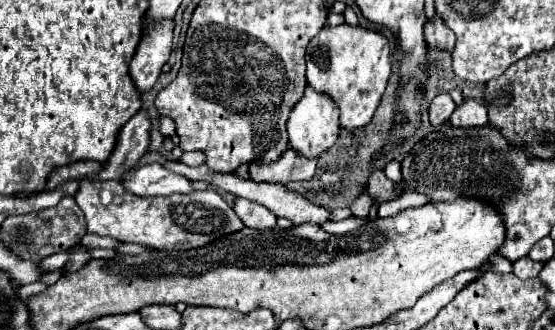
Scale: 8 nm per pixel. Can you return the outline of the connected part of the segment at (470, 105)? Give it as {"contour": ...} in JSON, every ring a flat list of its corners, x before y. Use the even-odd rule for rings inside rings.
{"contour":[[464,99,456,111,450,117,450,123,454,127,478,127,488,123,488,111,482,101,476,99]]}

